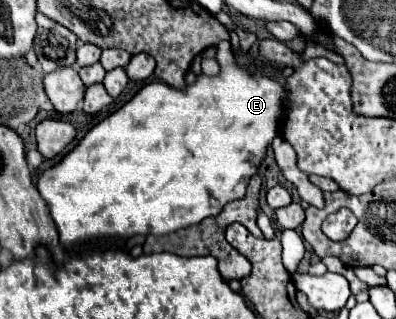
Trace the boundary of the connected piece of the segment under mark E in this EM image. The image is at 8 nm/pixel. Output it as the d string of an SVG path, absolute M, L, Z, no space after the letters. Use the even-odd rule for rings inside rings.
M229 41L217 45L217 61L221 65L217 77L199 75L185 91L177 91L161 81L145 85L119 111L97 123L61 163L39 175L37 191L49 207L63 247L95 237L173 233L197 225L205 217L219 215L225 203L245 195L251 175L257 173L269 143L279 133L285 91L275 79L251 75L237 67Z

